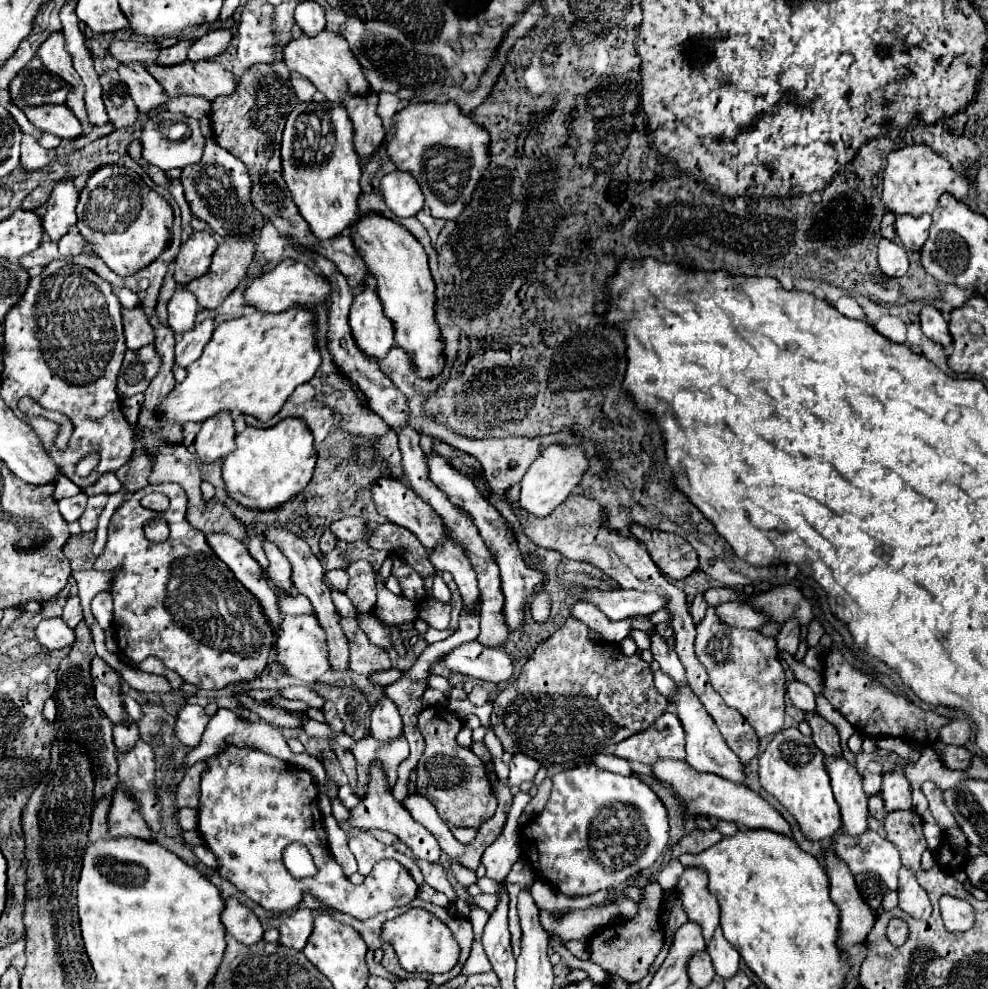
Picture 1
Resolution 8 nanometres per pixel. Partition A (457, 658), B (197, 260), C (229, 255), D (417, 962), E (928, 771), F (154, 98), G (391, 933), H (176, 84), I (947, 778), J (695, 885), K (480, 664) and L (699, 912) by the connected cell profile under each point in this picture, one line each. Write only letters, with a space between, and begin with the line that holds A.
A K
B
C
D G
E I
F
H
J L

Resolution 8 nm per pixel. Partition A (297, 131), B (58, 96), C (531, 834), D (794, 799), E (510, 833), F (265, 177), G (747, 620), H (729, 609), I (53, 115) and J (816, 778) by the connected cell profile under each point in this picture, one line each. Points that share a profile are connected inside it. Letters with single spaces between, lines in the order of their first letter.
A
B
C
D J
E
F
G H
I

